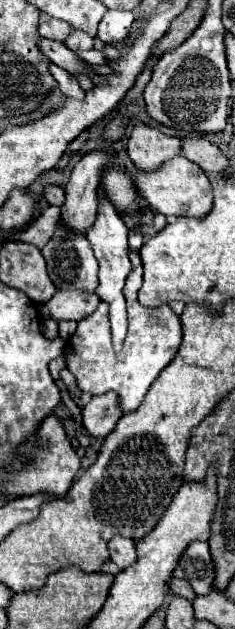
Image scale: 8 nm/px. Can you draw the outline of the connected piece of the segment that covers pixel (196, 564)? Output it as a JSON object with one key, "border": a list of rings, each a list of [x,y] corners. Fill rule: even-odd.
{"border":[[[202,541],[190,543],[184,555],[180,557],[178,567],[174,569],[174,577],[186,579],[196,591],[196,595],[208,595],[214,591],[212,589],[214,575],[216,571],[214,571],[208,543],[202,543]]]}

